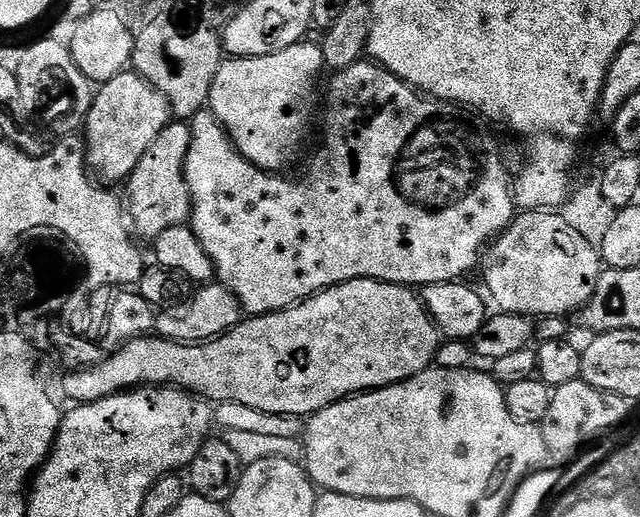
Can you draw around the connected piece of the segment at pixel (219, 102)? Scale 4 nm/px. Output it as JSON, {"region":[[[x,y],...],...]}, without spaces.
{"region":[[[304,40],[293,44],[289,48],[285,48],[280,54],[270,54],[269,56],[253,56],[252,58],[233,58],[228,57],[221,64],[221,68],[217,68],[217,77],[213,79],[213,88],[209,92],[209,100],[207,106],[211,114],[225,128],[225,132],[230,136],[231,142],[237,148],[237,152],[241,152],[241,156],[245,156],[247,162],[251,162],[257,168],[268,172],[283,172],[286,166],[291,166],[299,158],[299,149],[303,146],[303,141],[307,138],[307,129],[311,126],[311,109],[315,106],[315,81],[319,78],[319,73],[324,73],[325,67],[323,63],[322,48],[319,44],[311,40]]]}

